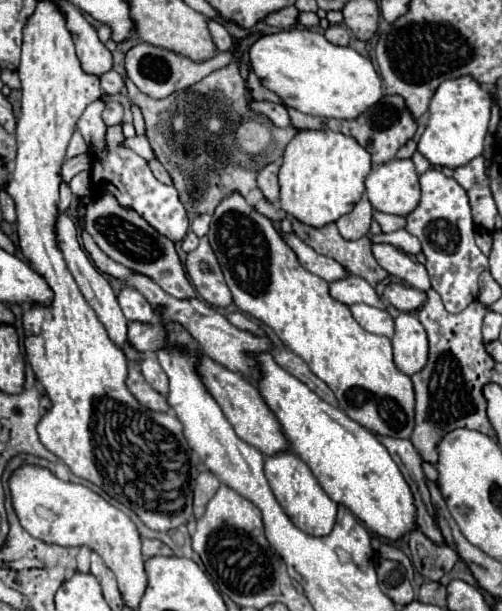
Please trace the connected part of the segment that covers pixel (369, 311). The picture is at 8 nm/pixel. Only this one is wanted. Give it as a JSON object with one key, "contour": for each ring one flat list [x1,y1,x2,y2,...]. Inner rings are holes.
{"contour":[[364,303,350,305,350,311,352,311,354,319,368,333,376,333,376,335,384,335,384,337,394,335,394,319,388,311,378,309,378,307,370,307,370,305,364,305]]}

